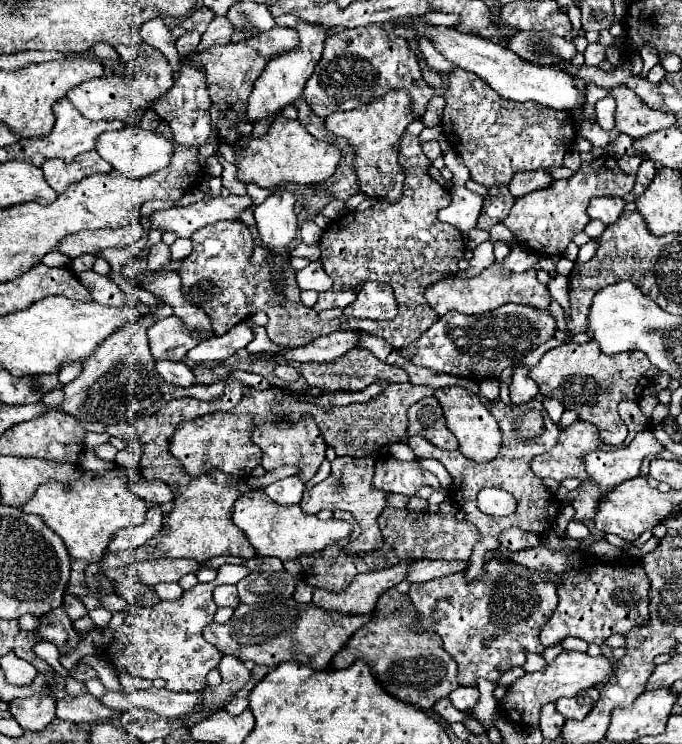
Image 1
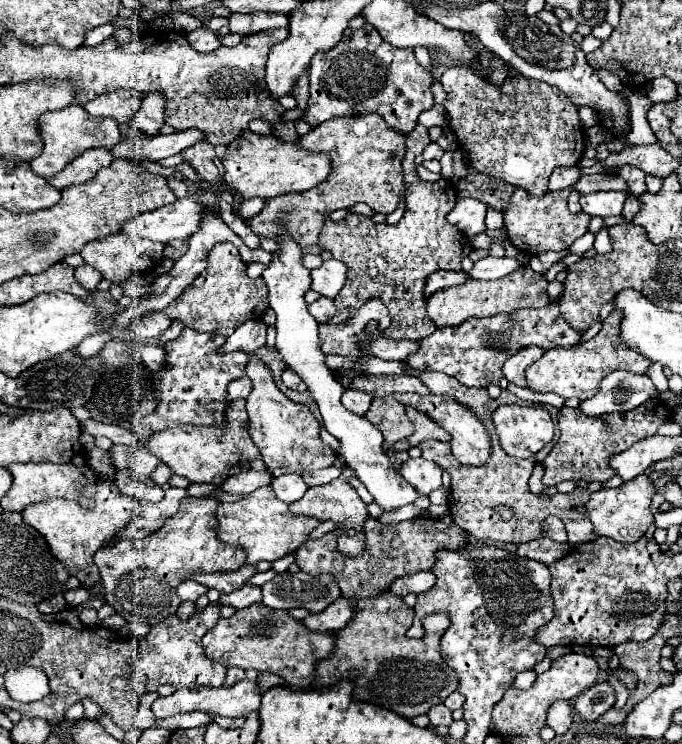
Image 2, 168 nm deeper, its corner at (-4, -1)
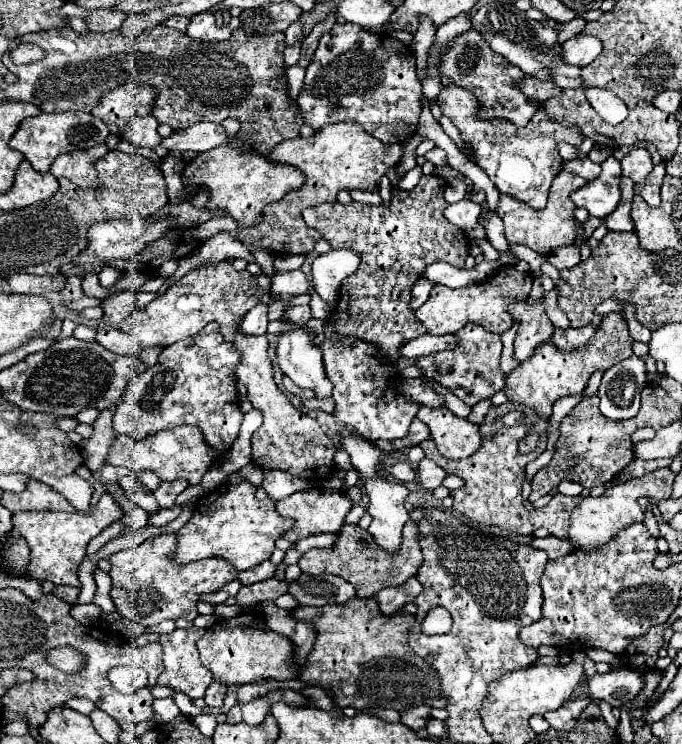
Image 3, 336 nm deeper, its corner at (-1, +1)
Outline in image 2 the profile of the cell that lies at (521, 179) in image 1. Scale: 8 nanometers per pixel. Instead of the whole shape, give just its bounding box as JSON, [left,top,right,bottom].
[549,167,579,191]

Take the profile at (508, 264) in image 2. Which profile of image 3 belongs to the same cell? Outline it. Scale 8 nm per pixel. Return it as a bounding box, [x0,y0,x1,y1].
[420,261,498,289]

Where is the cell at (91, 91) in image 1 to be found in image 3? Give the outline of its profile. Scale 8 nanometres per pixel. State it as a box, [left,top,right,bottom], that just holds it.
[92,81,156,137]

